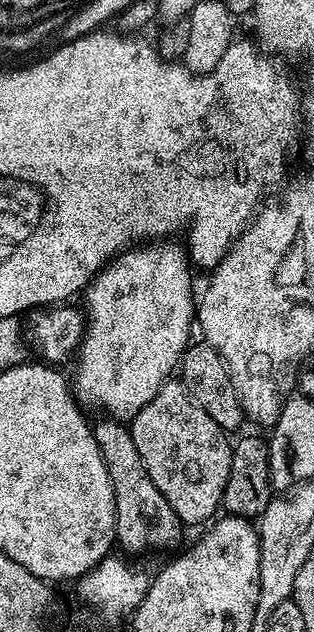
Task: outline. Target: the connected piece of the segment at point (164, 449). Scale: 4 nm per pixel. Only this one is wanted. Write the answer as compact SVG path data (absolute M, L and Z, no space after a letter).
M178 379L164 382L154 398L139 413L134 414L128 428L132 435L132 443L136 443L136 451L140 451L144 471L150 476L152 483L156 483L160 495L168 499L172 511L176 511L183 526L198 525L206 520L209 522L219 512L224 483L228 483L228 471L232 467L232 441L231 438L226 438L229 437L227 430L221 429L216 419L212 419L208 411L201 409L190 398Z

